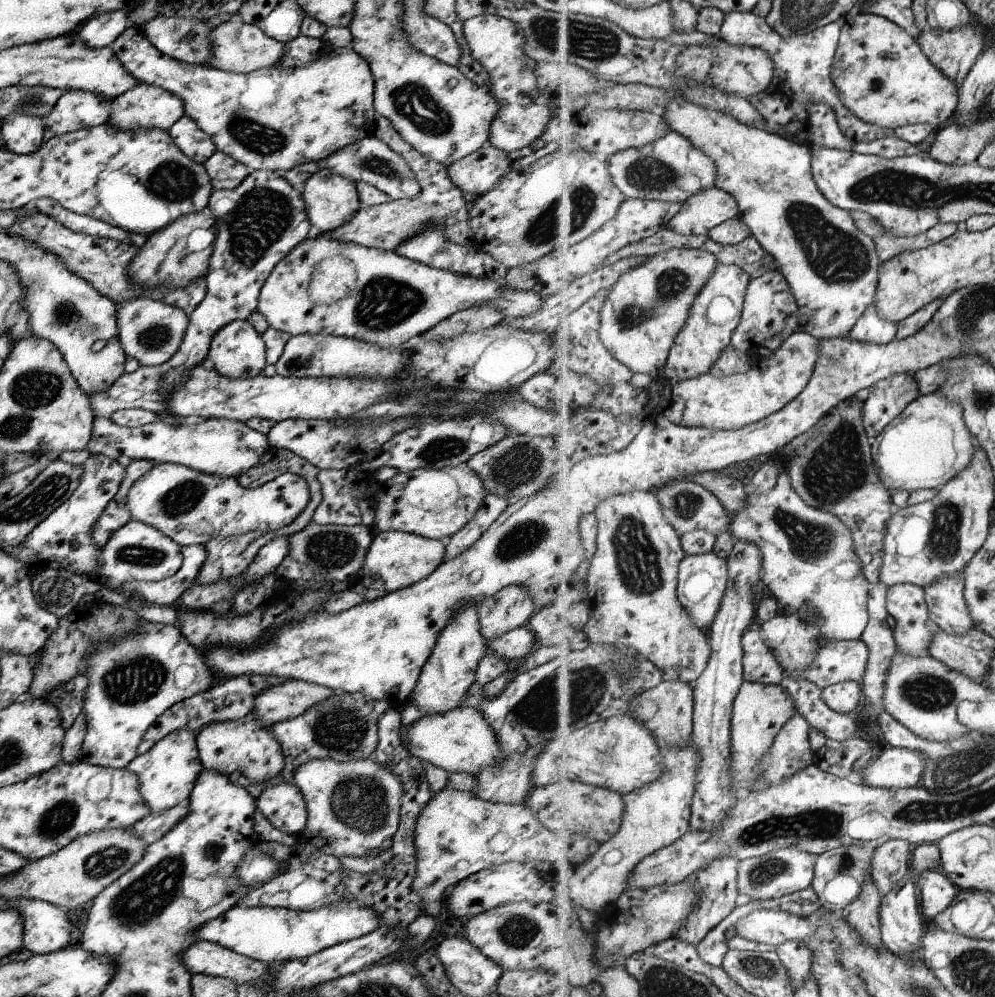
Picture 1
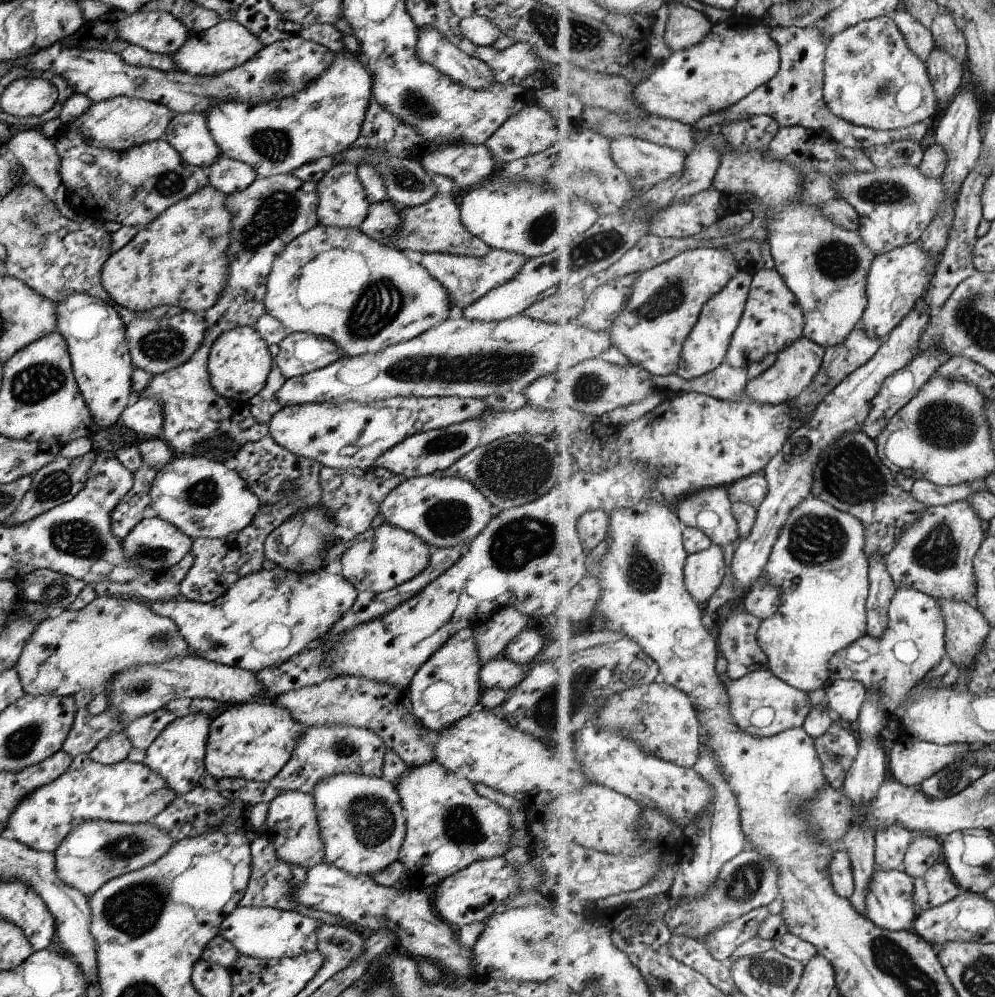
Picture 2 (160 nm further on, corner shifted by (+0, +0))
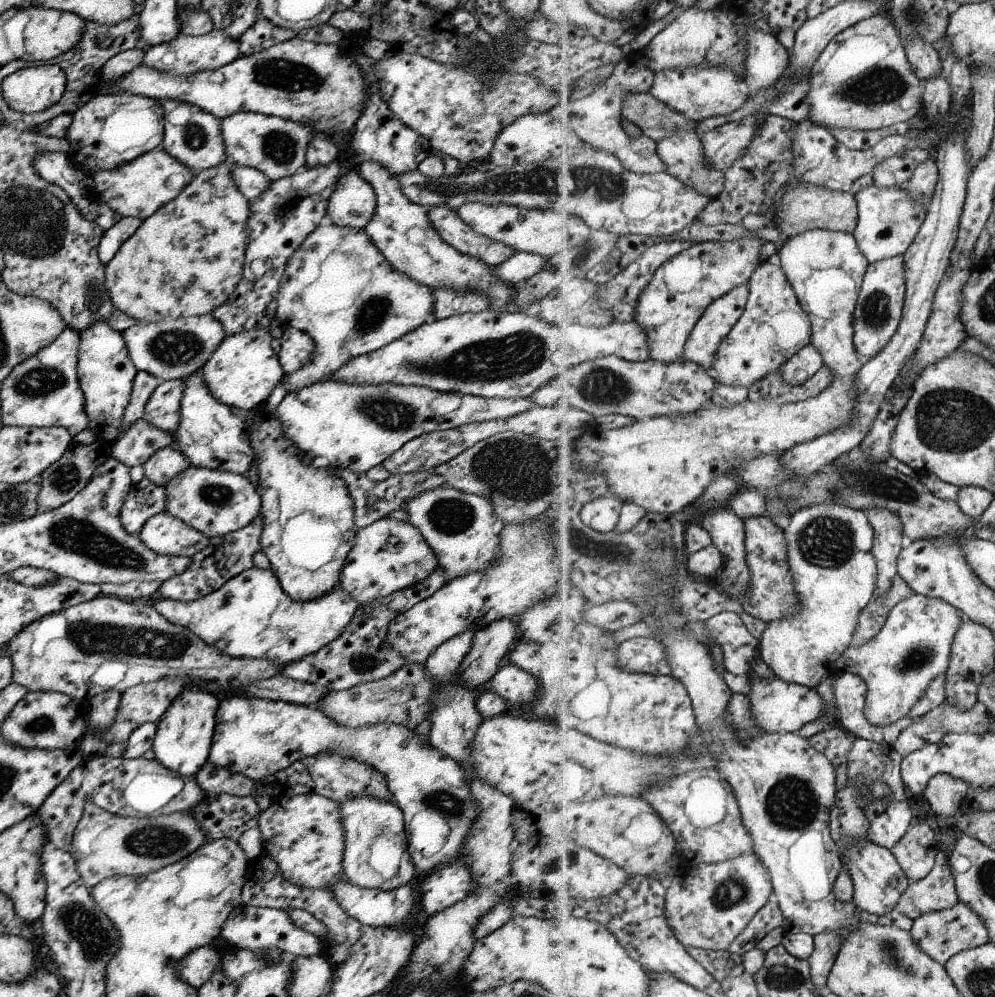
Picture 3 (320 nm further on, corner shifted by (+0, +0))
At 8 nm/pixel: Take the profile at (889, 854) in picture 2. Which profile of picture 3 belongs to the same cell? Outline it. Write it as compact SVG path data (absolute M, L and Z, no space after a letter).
M857 739L849 750L849 778L855 784L861 784L861 804L867 818L871 820L868 838L871 842L893 850L913 824L913 810L909 799L911 794L902 780L902 761L904 757L889 746L877 742Z

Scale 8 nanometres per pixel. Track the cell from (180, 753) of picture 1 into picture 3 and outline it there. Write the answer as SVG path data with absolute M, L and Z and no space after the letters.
M205 688L182 690L156 723L151 750L157 764L181 778L196 776L208 758L219 699L218 695Z

